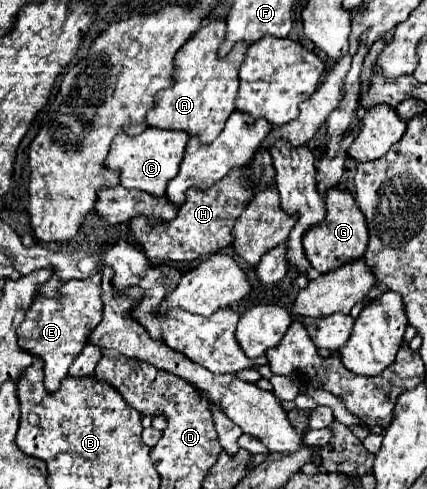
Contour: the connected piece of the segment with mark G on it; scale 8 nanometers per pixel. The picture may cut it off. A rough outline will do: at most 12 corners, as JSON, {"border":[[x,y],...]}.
{"border":[[349,189],[325,193],[327,217],[303,235],[313,269],[363,257],[367,225]]}

